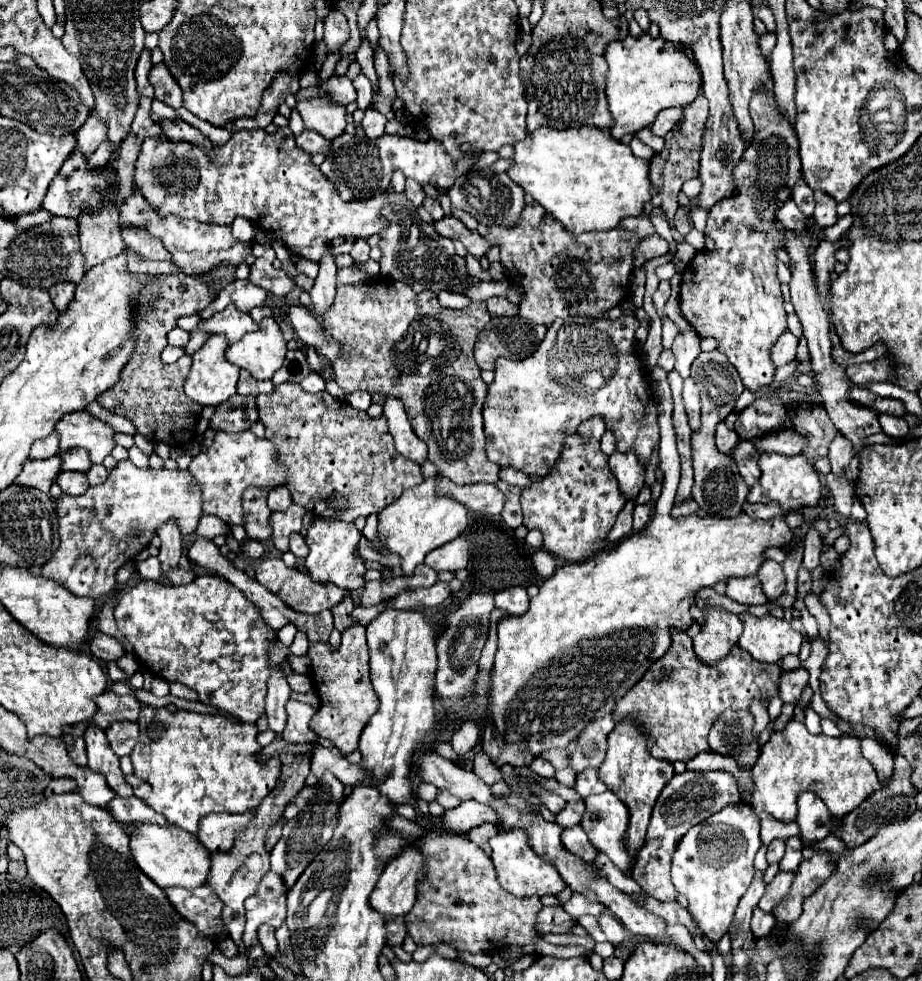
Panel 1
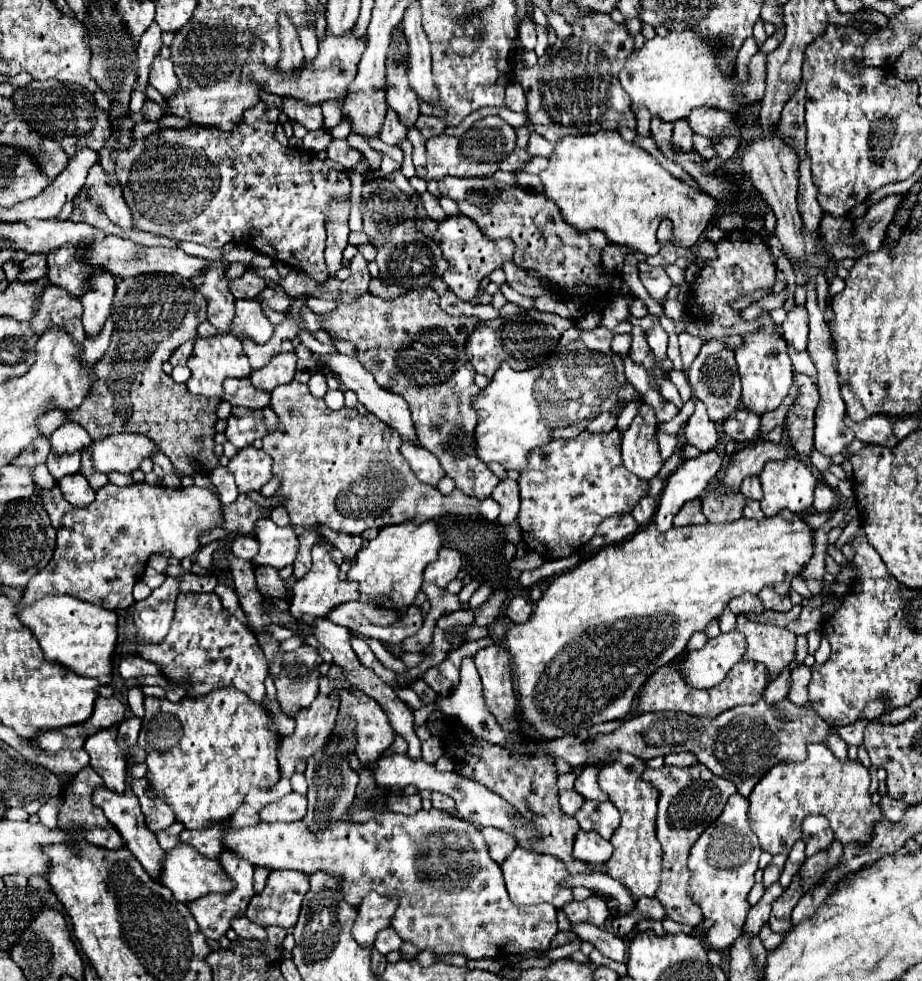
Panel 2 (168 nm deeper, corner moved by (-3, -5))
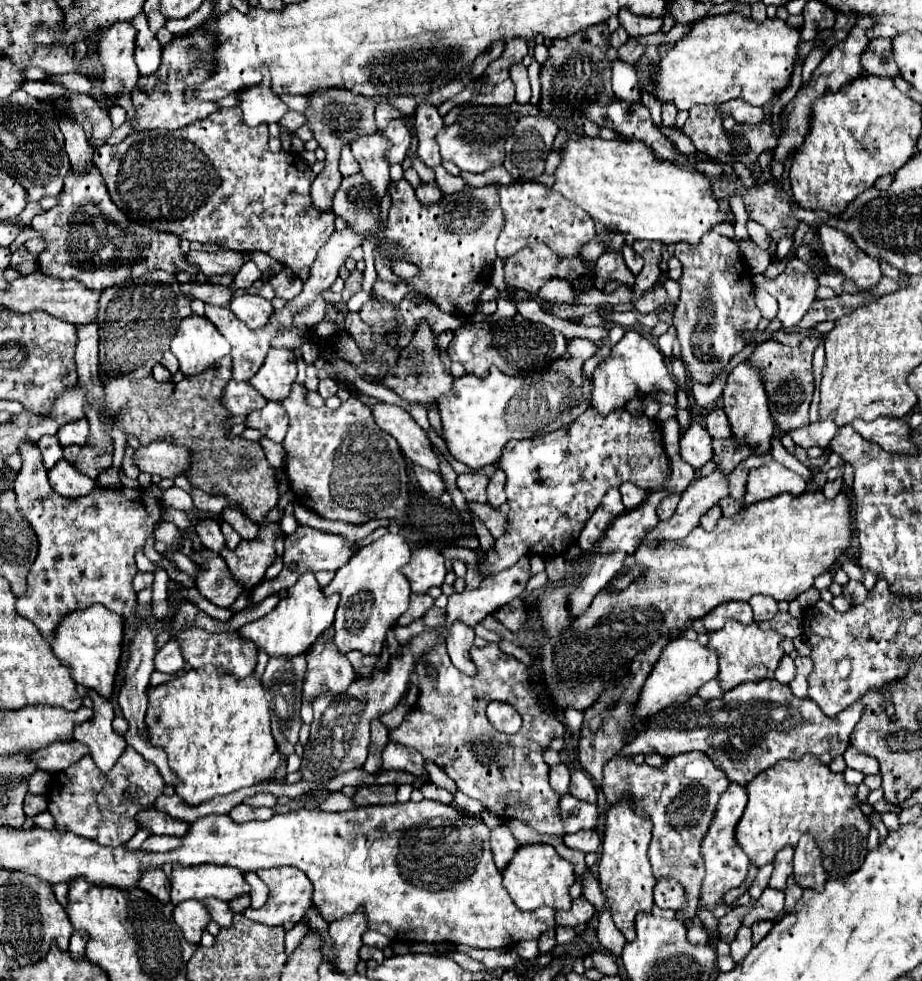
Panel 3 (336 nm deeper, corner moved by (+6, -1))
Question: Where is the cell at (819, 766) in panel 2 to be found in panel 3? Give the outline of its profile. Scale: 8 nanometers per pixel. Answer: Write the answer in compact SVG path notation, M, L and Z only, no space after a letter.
M803 756L801 760L781 760L777 766L757 774L747 786L749 802L737 824L737 842L749 856L749 862L763 866L773 862L775 854L785 846L797 846L803 832L811 832L823 850L823 864L829 876L841 878L855 872L867 856L869 822L855 800L857 786L845 782L843 774L835 774L823 762Z

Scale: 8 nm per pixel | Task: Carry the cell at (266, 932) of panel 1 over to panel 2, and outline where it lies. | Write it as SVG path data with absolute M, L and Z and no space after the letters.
M246 916L234 918L234 922L230 922L230 926L232 926L232 930L240 938L248 938L248 940L262 940L262 938L266 938L266 928L250 922Z

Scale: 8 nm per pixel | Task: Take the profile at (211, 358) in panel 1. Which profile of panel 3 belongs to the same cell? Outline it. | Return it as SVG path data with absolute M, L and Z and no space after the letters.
M191 314L179 324L171 352L177 356L179 370L185 376L199 376L209 370L215 360L231 354L231 344L207 318Z

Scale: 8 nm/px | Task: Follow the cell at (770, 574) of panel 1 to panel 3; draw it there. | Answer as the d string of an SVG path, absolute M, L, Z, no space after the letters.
M753 596L749 600L749 604L753 608L755 622L759 622L759 620L771 620L779 612L777 602L773 598L769 598L769 596Z

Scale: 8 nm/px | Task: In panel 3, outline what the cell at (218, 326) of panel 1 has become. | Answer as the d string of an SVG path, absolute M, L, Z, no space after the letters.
M243 294L233 298L233 314L243 320L251 330L257 330L267 324L269 316L273 314L273 306L257 294Z

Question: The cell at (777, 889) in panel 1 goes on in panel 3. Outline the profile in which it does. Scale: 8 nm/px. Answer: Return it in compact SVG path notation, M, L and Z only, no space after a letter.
M751 898L749 904L733 908L729 914L725 914L725 916L719 920L719 934L721 934L721 940L723 940L723 942L729 942L729 944L731 944L731 942L735 940L735 934L737 934L741 922L743 922L743 916L745 916L745 912L749 912L749 910L753 908L753 902L757 902L757 900Z

